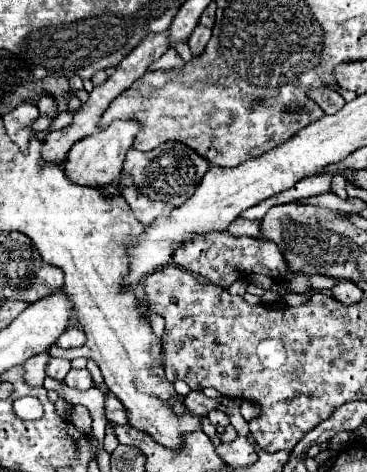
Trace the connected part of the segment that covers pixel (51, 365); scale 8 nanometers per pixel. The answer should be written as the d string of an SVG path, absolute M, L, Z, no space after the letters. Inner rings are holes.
M49 359L45 371L47 371L47 377L53 377L57 381L63 381L63 377L67 375L67 371L71 369L71 361L69 359Z

